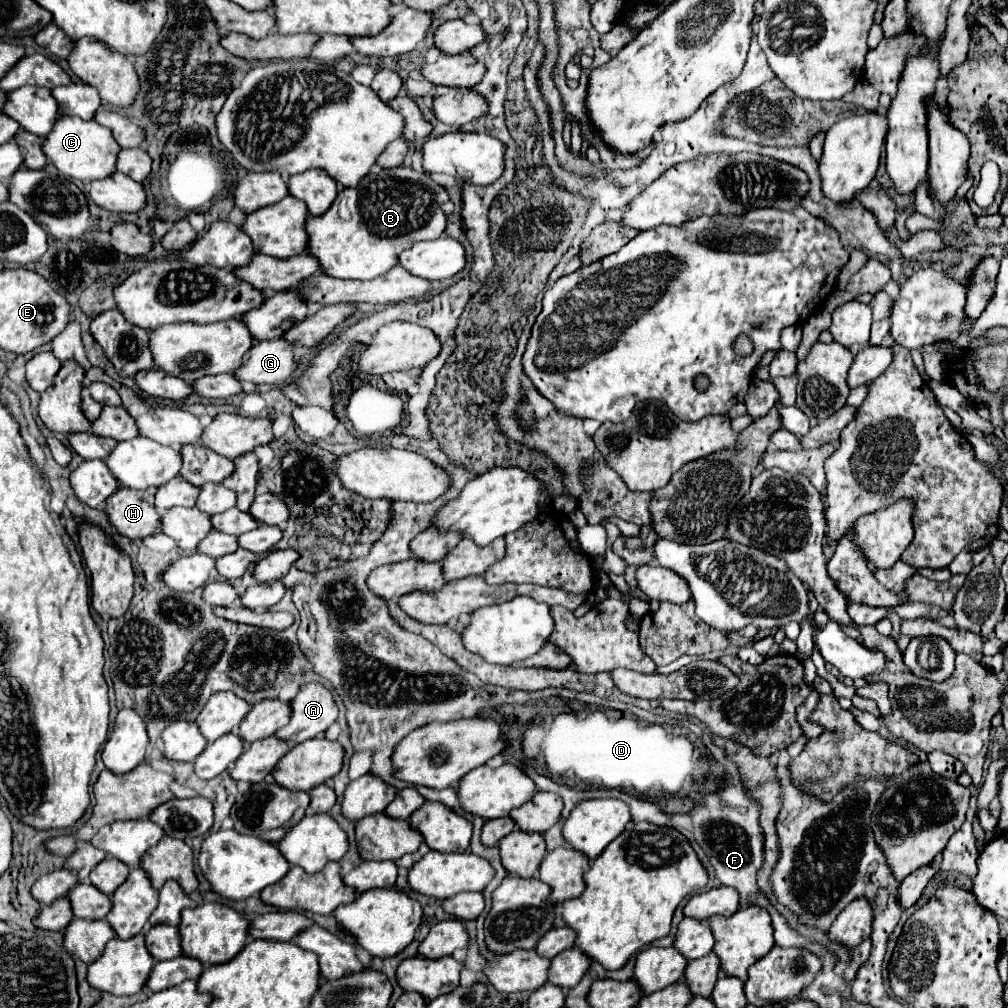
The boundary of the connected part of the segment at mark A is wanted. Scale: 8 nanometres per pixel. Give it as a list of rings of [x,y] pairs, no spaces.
[[[316,682],[304,684],[292,700],[290,708],[290,722],[276,732],[276,736],[288,746],[296,746],[304,740],[324,734],[328,726],[338,718],[332,692]]]

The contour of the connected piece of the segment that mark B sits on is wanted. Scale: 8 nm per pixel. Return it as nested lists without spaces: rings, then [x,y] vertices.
[[[412,168],[374,170],[364,176],[356,188],[344,188],[326,214],[306,218],[306,234],[310,236],[308,254],[318,258],[320,268],[328,276],[342,280],[372,280],[394,268],[398,264],[398,254],[414,242],[434,240],[444,234],[446,214],[440,210],[440,204],[446,200],[446,190],[424,172],[416,172]]]

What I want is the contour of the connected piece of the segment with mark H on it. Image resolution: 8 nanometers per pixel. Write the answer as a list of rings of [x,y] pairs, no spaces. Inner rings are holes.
[[[118,488],[110,494],[104,506],[110,526],[132,540],[152,536],[160,526],[160,514],[154,508],[154,492],[156,488],[144,492]]]

